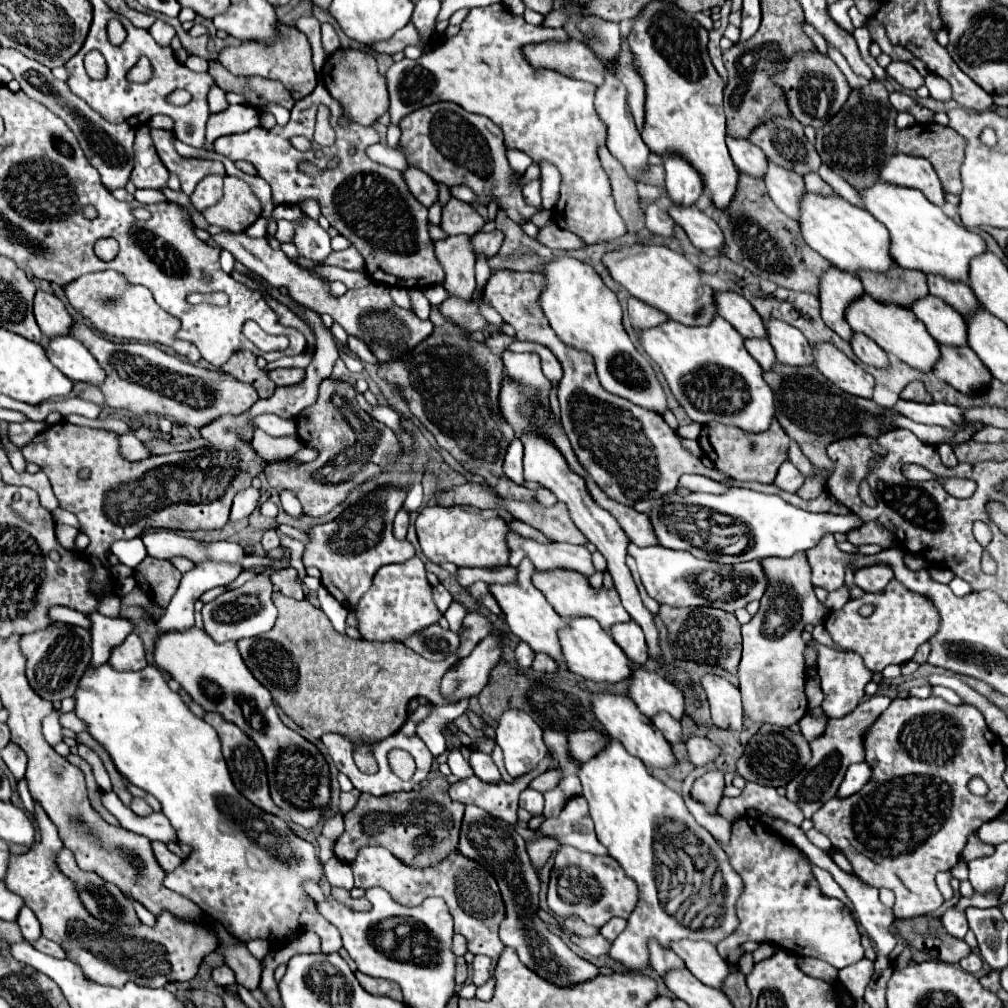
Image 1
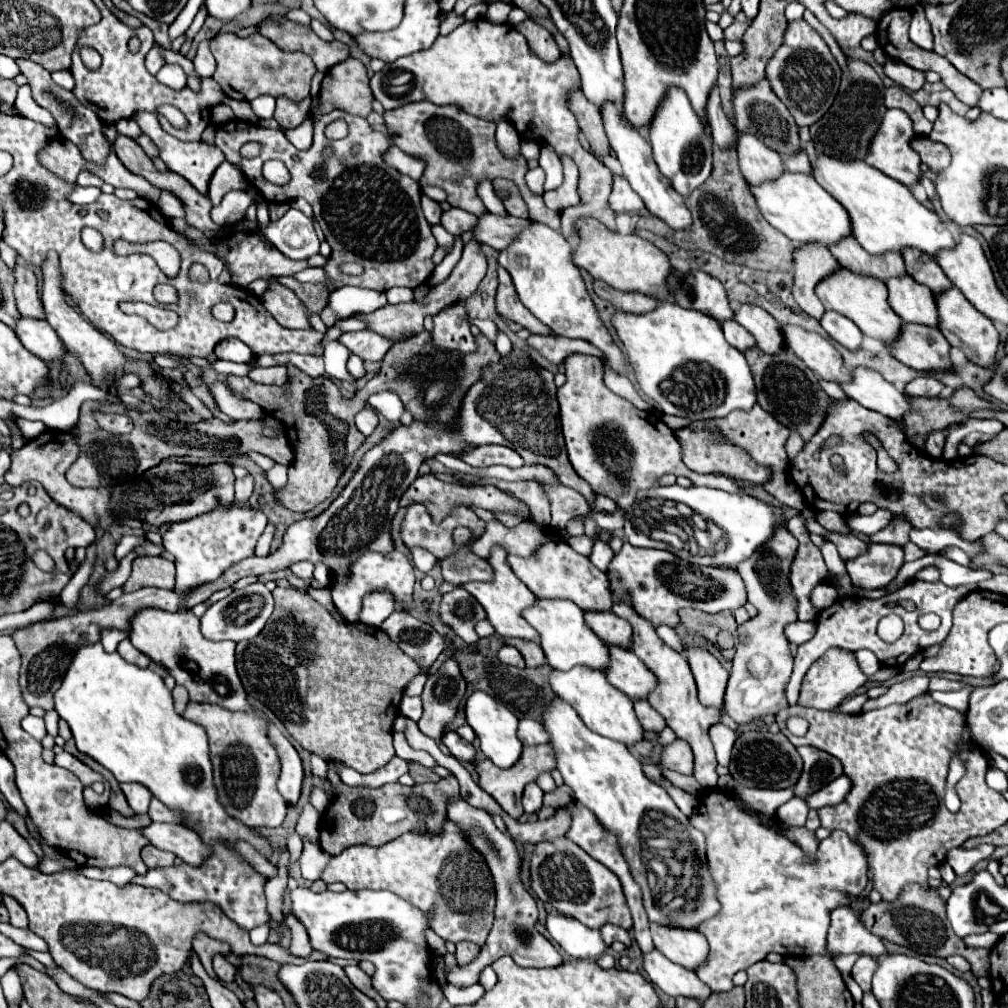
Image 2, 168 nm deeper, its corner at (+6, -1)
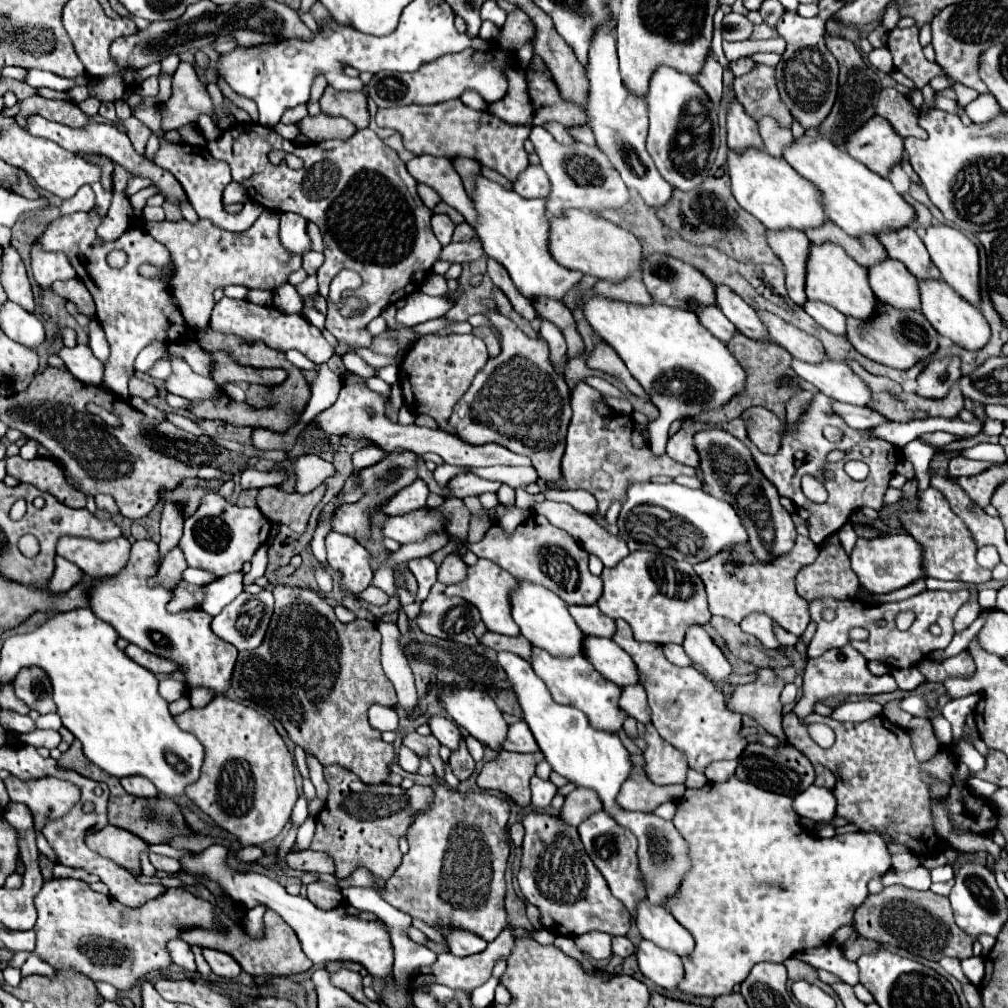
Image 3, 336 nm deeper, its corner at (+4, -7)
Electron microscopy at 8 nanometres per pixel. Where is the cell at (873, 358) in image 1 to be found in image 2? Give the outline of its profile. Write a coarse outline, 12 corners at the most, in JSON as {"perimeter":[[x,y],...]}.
{"perimeter":[[826,311],[820,325],[850,351],[862,347],[862,331],[846,317]]}

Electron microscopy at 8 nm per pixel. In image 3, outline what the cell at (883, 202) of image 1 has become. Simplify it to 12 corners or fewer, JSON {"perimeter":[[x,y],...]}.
{"perimeter":[[794,137],[782,157],[848,235],[914,225],[892,183],[832,139]]}

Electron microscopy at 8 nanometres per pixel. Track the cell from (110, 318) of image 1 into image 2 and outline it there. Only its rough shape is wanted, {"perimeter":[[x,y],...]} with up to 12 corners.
{"perimeter":[[122,303],[120,309],[140,315],[156,329],[174,329],[178,315],[148,303]]}

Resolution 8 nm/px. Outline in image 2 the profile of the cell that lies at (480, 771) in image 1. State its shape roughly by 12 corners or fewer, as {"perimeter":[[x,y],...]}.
{"perimeter":[[456,731],[444,733],[442,743],[456,759],[474,763],[476,749]]}

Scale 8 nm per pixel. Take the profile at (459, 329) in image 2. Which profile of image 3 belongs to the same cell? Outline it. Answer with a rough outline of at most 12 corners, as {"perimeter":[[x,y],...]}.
{"perimeter":[[426,335],[400,363],[414,415],[446,433],[452,407],[486,365],[474,335]]}

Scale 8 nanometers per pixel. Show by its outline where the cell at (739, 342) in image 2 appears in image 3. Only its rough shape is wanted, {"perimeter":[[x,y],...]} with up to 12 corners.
{"perimeter":[[696,305],[698,321],[720,341],[736,331],[716,305]]}

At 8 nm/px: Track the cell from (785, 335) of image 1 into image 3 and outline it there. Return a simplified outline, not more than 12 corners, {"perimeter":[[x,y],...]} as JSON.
{"perimeter":[[726,285],[716,307],[750,339],[766,339],[758,313]]}

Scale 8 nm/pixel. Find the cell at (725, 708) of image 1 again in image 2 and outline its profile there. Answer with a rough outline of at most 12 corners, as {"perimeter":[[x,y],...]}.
{"perimeter":[[706,649],[686,659],[700,703],[724,709],[726,669]]}

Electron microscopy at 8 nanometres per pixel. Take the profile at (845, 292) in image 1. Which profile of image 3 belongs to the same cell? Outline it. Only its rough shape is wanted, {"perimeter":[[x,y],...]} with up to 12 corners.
{"perimeter":[[766,229],[786,267],[786,289],[804,305],[810,241],[798,229]]}

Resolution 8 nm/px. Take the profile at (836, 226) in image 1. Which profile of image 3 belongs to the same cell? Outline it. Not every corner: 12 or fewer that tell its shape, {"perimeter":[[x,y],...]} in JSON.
{"perimeter":[[762,149],[728,151],[734,199],[768,229],[820,227],[820,193]]}

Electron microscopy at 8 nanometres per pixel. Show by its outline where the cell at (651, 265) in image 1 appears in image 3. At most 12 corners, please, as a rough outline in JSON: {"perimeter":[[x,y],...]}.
{"perimeter":[[582,209],[550,223],[560,265],[610,281],[640,269],[640,241]]}

